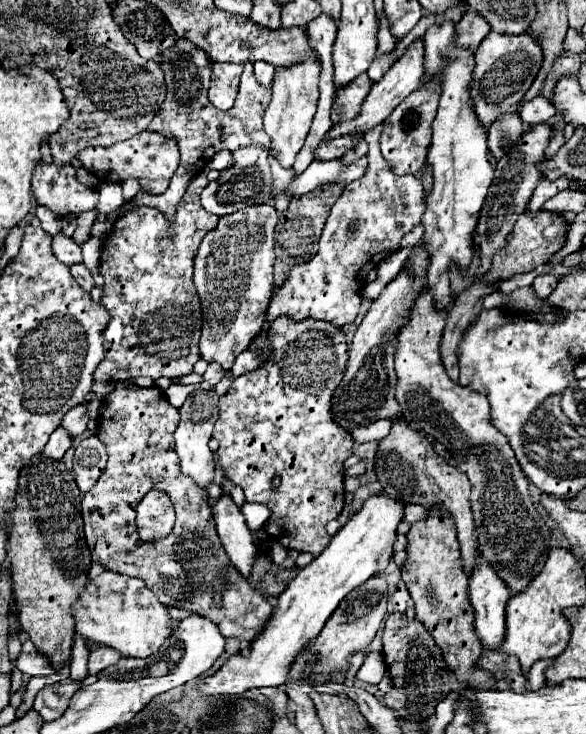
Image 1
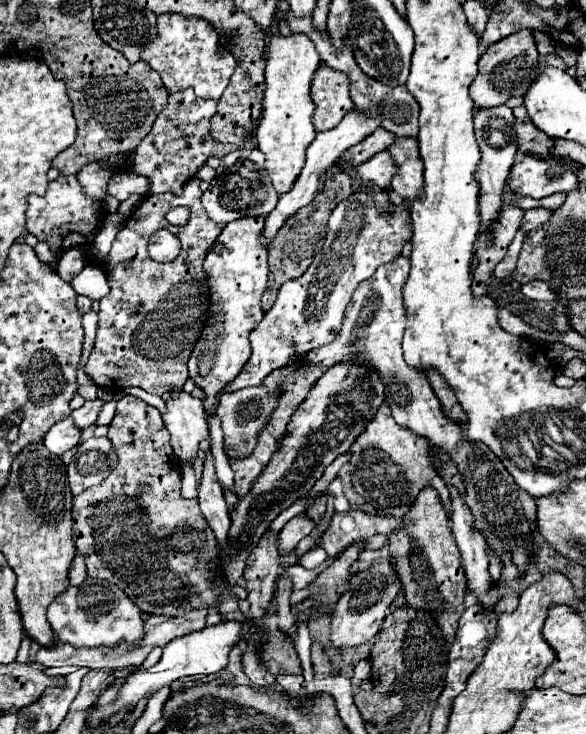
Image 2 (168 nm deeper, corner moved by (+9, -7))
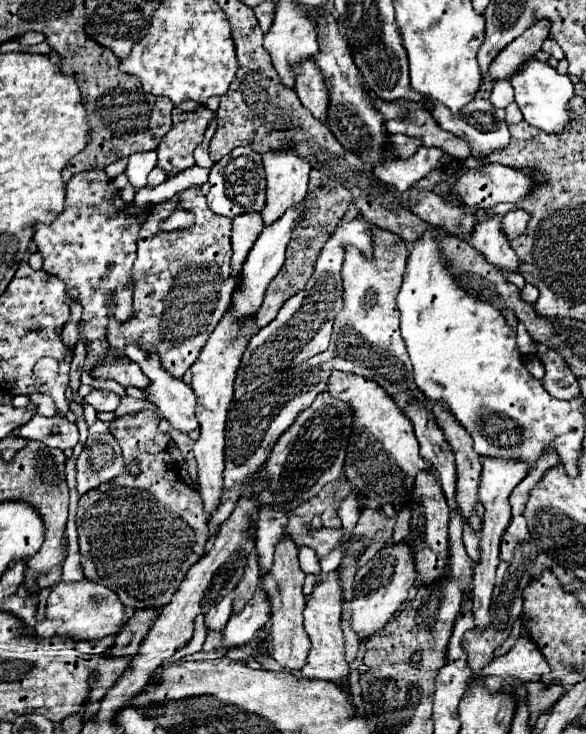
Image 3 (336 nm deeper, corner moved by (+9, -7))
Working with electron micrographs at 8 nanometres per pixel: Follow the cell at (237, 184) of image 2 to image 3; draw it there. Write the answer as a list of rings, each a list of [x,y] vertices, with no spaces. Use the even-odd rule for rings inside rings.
[[[234,148],[230,154],[218,160],[210,170],[210,190],[206,200],[212,212],[228,218],[246,212],[262,212],[262,204],[266,204],[266,178],[262,156],[250,148]]]

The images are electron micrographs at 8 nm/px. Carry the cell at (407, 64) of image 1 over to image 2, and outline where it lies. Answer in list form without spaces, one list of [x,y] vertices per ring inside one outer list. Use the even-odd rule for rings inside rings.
[[[354,108],[352,112],[348,112],[348,114],[342,118],[342,122],[340,122],[336,128],[326,130],[326,132],[318,132],[316,140],[310,144],[310,148],[308,148],[308,152],[306,152],[306,166],[302,168],[302,174],[300,174],[298,180],[294,182],[294,188],[292,188],[286,196],[280,196],[278,206],[274,208],[274,212],[270,212],[270,216],[266,216],[266,224],[264,224],[264,230],[262,230],[262,246],[264,246],[264,248],[268,248],[268,246],[272,244],[272,240],[274,240],[276,234],[278,234],[278,230],[286,224],[286,220],[288,220],[290,216],[294,216],[300,208],[308,206],[308,204],[318,196],[318,192],[322,192],[326,168],[332,166],[332,164],[342,156],[344,150],[352,148],[354,144],[358,144],[360,140],[364,140],[366,136],[370,136],[376,128],[378,128],[378,116],[372,118],[372,116],[364,114],[362,110]]]

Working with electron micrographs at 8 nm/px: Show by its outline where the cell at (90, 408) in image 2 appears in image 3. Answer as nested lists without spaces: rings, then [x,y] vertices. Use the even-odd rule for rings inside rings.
[[[92,390],[86,398],[84,398],[84,404],[92,404],[96,408],[96,412],[114,412],[116,406],[118,406],[120,398],[118,394],[114,392],[108,392],[108,390]]]

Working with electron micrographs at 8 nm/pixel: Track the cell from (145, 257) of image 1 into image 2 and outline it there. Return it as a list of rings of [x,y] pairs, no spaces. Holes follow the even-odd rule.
[[[192,178],[184,184],[182,194],[174,196],[170,192],[166,194],[152,194],[142,200],[138,210],[130,216],[128,224],[120,230],[116,236],[112,250],[108,254],[110,258],[110,272],[108,272],[108,284],[110,284],[110,294],[100,300],[100,314],[98,314],[98,334],[96,342],[90,354],[88,364],[84,366],[86,374],[100,386],[110,392],[128,388],[128,386],[138,386],[150,394],[162,396],[164,392],[170,392],[172,388],[182,388],[186,378],[188,378],[188,356],[200,336],[200,330],[206,324],[208,310],[210,310],[210,286],[208,286],[208,274],[204,272],[204,258],[214,246],[216,238],[224,230],[226,224],[216,224],[208,218],[206,210],[200,204],[200,180]],[[170,206],[190,206],[192,216],[186,228],[174,228],[172,224],[166,222],[166,212]],[[166,228],[172,234],[176,234],[182,240],[182,252],[176,260],[168,264],[154,262],[148,256],[148,238],[160,230]]]

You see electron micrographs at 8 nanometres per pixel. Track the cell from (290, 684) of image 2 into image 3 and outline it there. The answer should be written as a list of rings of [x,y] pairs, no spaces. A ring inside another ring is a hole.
[[[288,538],[278,542],[276,554],[274,554],[274,568],[262,576],[262,588],[270,596],[272,616],[270,616],[270,640],[272,640],[272,658],[288,672],[296,674],[302,666],[306,666],[306,656],[310,650],[310,638],[304,632],[302,624],[302,610],[306,604],[306,596],[302,592],[304,584],[304,572],[298,564],[298,548]]]

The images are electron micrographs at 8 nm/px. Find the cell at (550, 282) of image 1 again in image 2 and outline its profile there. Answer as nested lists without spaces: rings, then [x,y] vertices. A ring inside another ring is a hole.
[[[534,280],[534,282],[526,284],[526,286],[522,286],[522,294],[524,294],[526,298],[530,298],[530,300],[544,300],[544,302],[556,300],[554,292],[552,292],[546,284],[542,284],[540,280]]]

